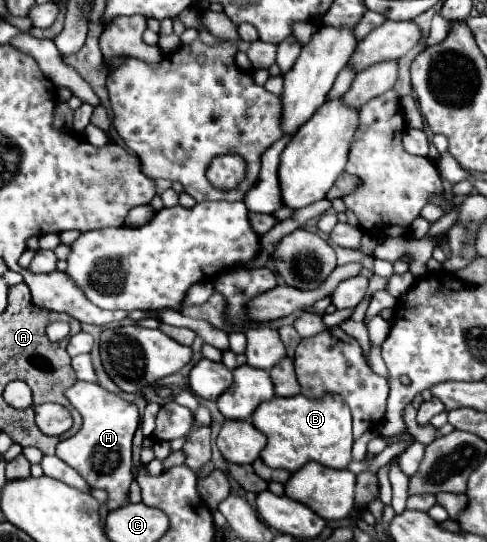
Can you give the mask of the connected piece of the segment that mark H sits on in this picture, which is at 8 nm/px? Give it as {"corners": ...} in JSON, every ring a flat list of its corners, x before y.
{"corners":[[77,381,67,397,71,405,81,413,83,425,77,435,57,443,57,457,73,467,91,487,107,491,107,511,119,509,129,499,129,485,133,481,133,461,131,461,131,441,139,427,137,405,109,393,97,383]]}

